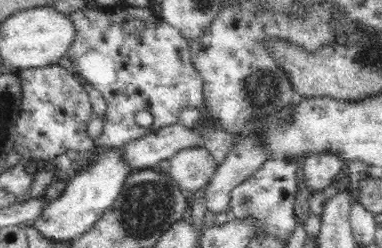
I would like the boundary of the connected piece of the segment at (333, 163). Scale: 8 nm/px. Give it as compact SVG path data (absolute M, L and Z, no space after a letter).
M317 153L307 156L303 164L305 186L308 197L331 186L337 176L342 173L344 162L335 153Z

